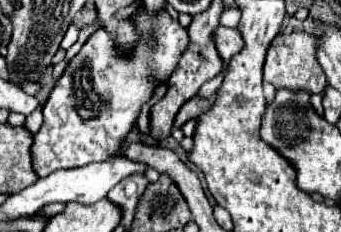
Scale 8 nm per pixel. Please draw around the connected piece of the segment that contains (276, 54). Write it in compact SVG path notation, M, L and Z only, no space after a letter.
M293 31L289 35L279 33L267 49L263 79L275 87L289 89L307 89L309 93L321 93L325 89L325 73L321 65L315 61L317 57L317 37L305 31Z

